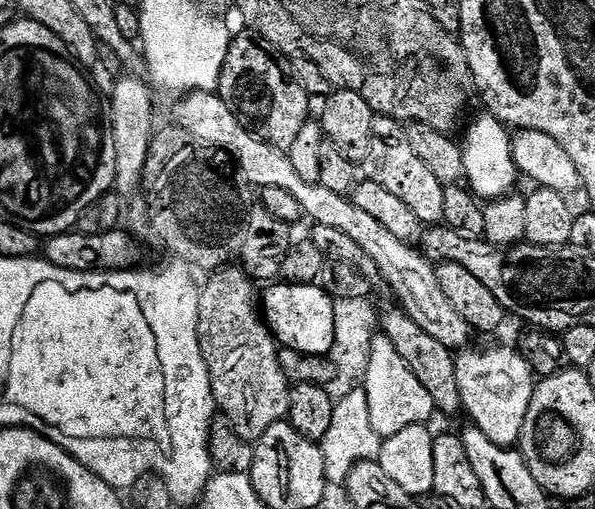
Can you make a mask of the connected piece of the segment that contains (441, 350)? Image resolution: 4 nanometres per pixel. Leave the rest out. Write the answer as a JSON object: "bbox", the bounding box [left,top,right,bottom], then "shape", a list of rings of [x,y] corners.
{"bbox":[379,307,462,415],"shape":[[[398,307],[381,314],[379,326],[381,332],[389,339],[400,357],[408,363],[420,385],[432,395],[435,410],[446,415],[460,413],[462,409],[462,396],[459,393],[459,384],[456,383],[455,363],[456,359],[453,350],[450,350],[442,343],[437,342],[432,335],[416,326],[414,320],[407,316],[405,310]]]}

